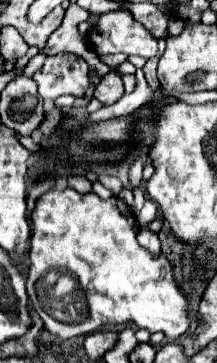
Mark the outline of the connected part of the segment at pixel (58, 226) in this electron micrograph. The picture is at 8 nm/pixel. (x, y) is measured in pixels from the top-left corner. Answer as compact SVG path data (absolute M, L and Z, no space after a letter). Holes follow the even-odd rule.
M70 186L64 188L64 190L60 190L60 188L52 188L50 192L46 192L46 194L42 194L42 196L38 198L36 208L34 208L34 212L32 212L32 224L34 224L34 232L32 232L32 238L30 238L30 270L28 270L28 278L26 278L26 290L28 290L28 296L30 296L32 308L40 314L40 318L44 320L44 326L46 326L48 332L56 334L56 336L62 338L62 340L68 340L68 338L74 338L74 336L84 336L84 334L96 332L96 330L98 330L100 326L104 326L104 324L126 324L126 322L132 322L132 324L138 326L138 328L148 328L150 332L164 332L168 340L178 340L178 336L184 336L184 334L188 332L188 328L190 328L190 316L188 316L188 314L190 314L190 308L188 308L188 304L186 304L184 294L180 292L180 288L176 286L176 282L174 282L174 278L172 278L170 262L168 262L164 256L160 256L160 258L152 258L152 256L138 244L138 240L136 240L136 234L138 234L138 222L136 222L132 210L130 210L120 198L114 196L114 198L102 200L102 198L100 198L98 194L94 194L94 192L80 194L80 192L76 192L74 188L70 188ZM48 272L70 272L70 274L76 276L76 282L78 282L78 288L82 290L82 298L84 298L84 302L74 300L74 304L78 304L78 310L80 310L80 312L78 312L78 316L72 316L72 318L70 318L72 322L66 322L66 318L60 318L60 314L58 314L58 318L50 316L50 314L46 312L46 308L42 308L42 304L40 304L38 282L42 282L42 280L46 278Z

